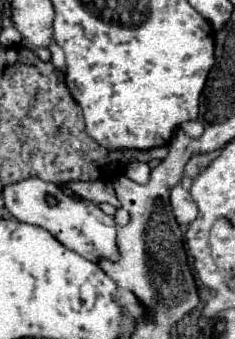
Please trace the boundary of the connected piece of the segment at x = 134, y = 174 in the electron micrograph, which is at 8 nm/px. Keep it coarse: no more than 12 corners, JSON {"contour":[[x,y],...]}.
{"contour":[[145,162],[127,166],[127,178],[137,184],[149,180],[151,168]]}

